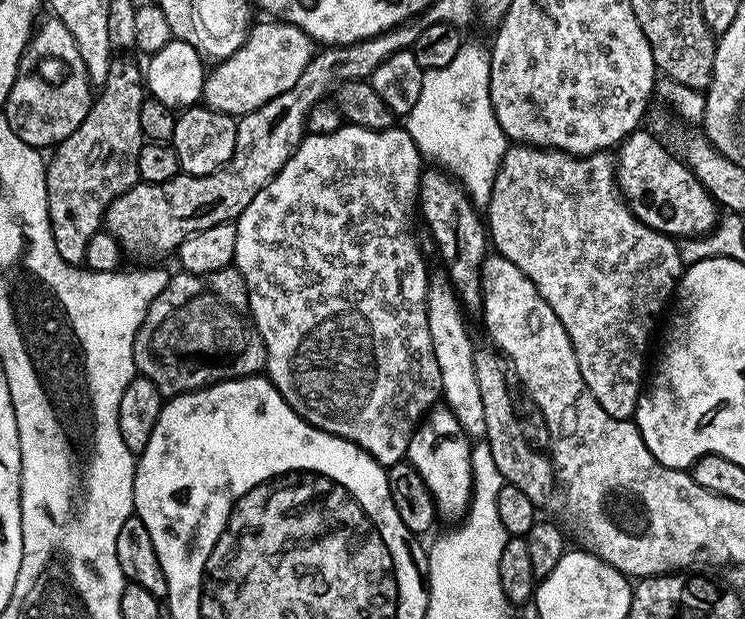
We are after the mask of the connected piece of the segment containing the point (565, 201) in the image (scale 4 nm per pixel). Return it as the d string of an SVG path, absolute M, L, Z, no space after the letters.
M512 144L498 166L498 174L494 178L494 188L490 194L490 202L486 206L486 231L490 244L499 255L504 256L546 298L546 302L558 314L562 326L566 326L566 334L570 334L570 342L574 346L574 354L578 358L578 370L582 370L582 378L586 386L597 398L604 396L639 397L642 391L640 379L644 376L644 359L648 356L648 343L652 340L652 331L656 328L656 319L664 312L664 300L671 301L676 295L676 285L684 275L686 261L673 237L663 232L655 232L650 226L643 224L628 209L628 203L620 195L620 186L616 183L616 165L607 151L594 152L591 156L572 156L568 152L556 152L552 148L534 148L531 144Z

